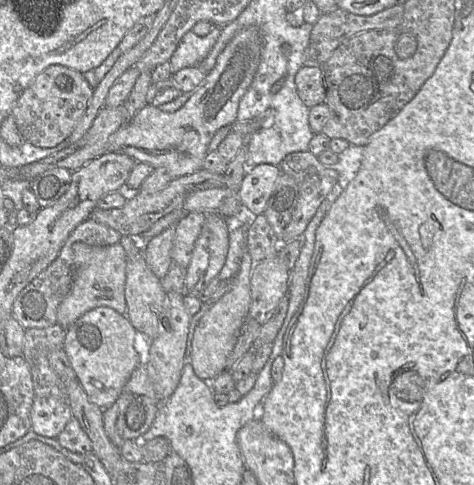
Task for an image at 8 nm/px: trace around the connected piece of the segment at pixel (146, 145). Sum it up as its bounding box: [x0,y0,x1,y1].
[108,27,263,179]

